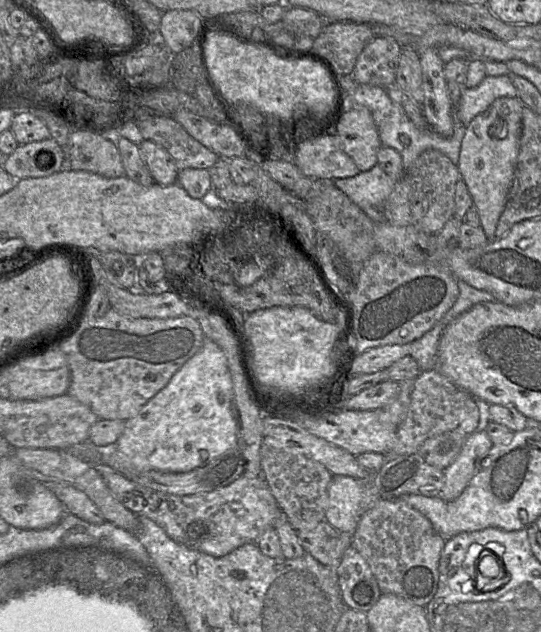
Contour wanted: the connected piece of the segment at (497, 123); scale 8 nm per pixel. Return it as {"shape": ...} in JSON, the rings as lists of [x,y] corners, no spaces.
{"shape":[[[500,97],[466,127],[461,142],[458,168],[476,207],[481,227],[490,240],[495,239],[499,218],[513,182],[522,134],[524,104],[519,97]]]}

